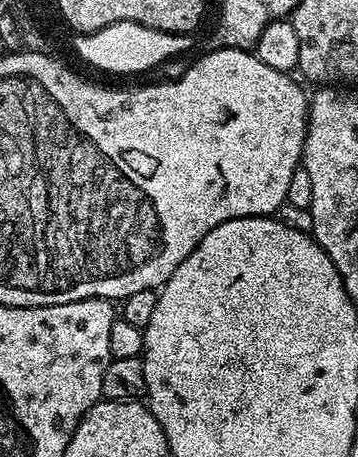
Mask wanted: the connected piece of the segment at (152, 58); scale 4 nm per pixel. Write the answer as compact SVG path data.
M115 22L101 30L86 33L84 39L76 40L71 47L74 53L76 51L85 62L97 69L109 73L141 73L189 50L193 45L193 38L189 33L155 30L137 22Z

